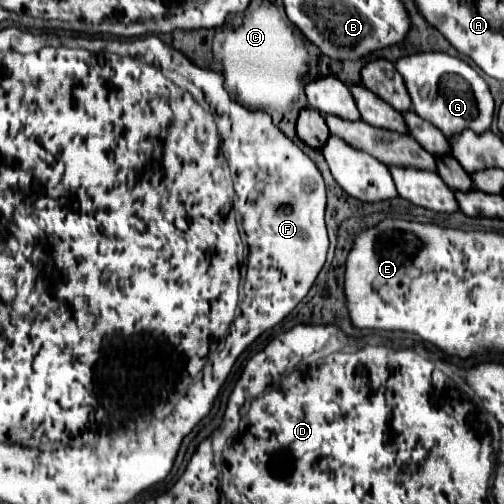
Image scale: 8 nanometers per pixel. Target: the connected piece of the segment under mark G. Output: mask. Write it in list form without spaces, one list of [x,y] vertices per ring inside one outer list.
[[[422,52],[400,58],[396,62],[396,70],[404,76],[408,92],[412,96],[414,112],[440,128],[446,138],[458,136],[466,128],[474,130],[476,134],[490,130],[494,120],[494,98],[488,90],[486,80],[460,58],[448,56],[444,52]]]

